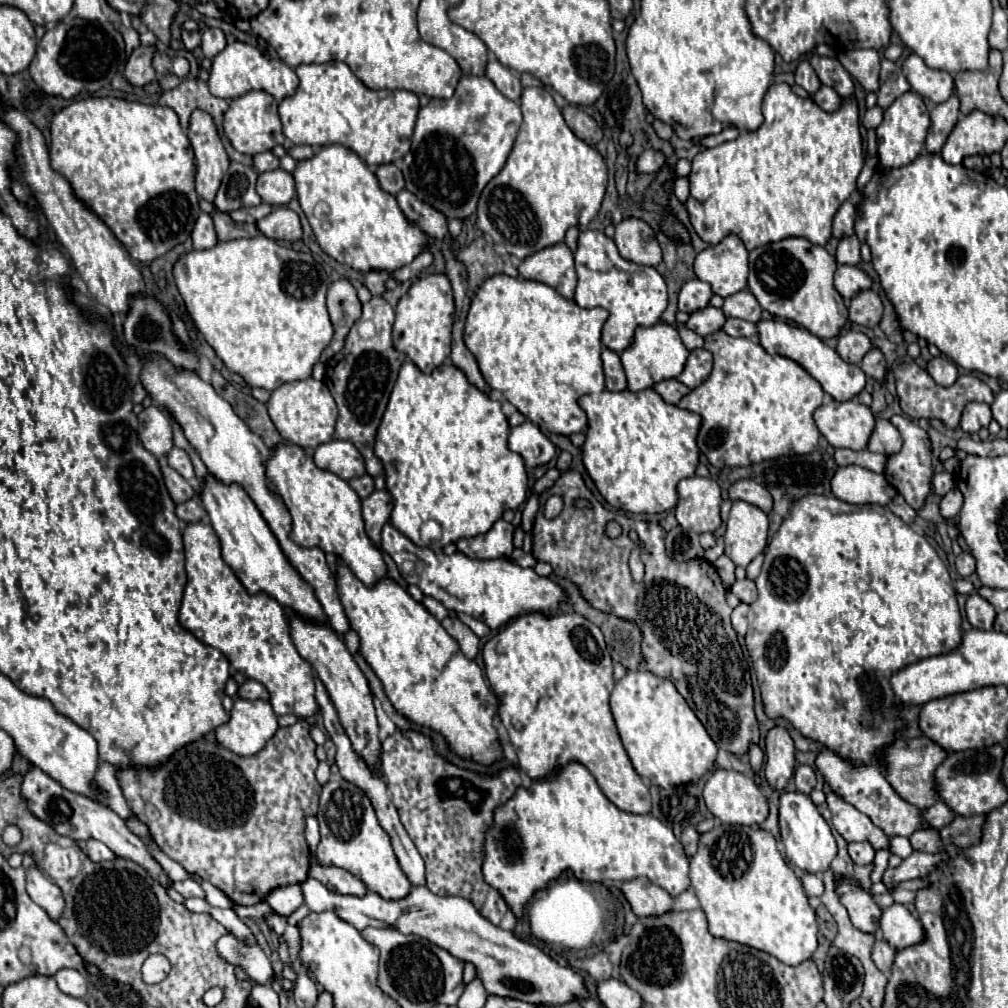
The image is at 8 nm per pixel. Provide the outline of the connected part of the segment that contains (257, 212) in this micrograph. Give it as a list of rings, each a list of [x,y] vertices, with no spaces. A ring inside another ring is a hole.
[[[260,204],[260,206],[256,206],[256,208],[240,208],[240,210],[232,210],[232,212],[228,212],[230,214],[230,218],[234,220],[234,222],[238,222],[238,224],[244,224],[244,222],[256,222],[256,220],[260,220],[260,218],[264,218],[268,212],[272,212],[272,206],[268,206],[268,204]]]

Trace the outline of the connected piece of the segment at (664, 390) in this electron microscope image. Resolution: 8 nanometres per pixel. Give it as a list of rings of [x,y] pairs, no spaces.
[[[662,380],[662,382],[656,382],[652,388],[654,388],[668,404],[678,404],[678,400],[680,400],[684,394],[690,392],[690,390],[688,390],[684,384],[680,384],[678,380]]]

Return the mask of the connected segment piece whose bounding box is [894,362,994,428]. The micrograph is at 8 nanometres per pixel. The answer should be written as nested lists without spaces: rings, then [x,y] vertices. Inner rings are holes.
[[[902,362],[896,370],[894,370],[894,378],[896,378],[896,388],[898,388],[898,400],[900,400],[900,408],[906,416],[910,418],[938,418],[942,420],[948,428],[956,428],[960,422],[960,414],[964,410],[964,406],[972,400],[978,402],[986,402],[992,404],[994,394],[992,390],[976,376],[968,374],[968,376],[958,376],[958,380],[952,386],[938,386],[930,374],[926,370],[922,370],[916,362]]]

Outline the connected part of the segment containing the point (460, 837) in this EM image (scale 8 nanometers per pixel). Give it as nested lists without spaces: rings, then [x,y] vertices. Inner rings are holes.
[[[400,730],[382,742],[380,762],[400,820],[426,862],[426,886],[438,896],[464,896],[472,900],[476,910],[498,926],[508,904],[484,880],[484,842],[486,832],[494,824],[494,810],[504,806],[520,788],[520,772],[508,768],[498,776],[478,776],[436,756],[426,736]]]

